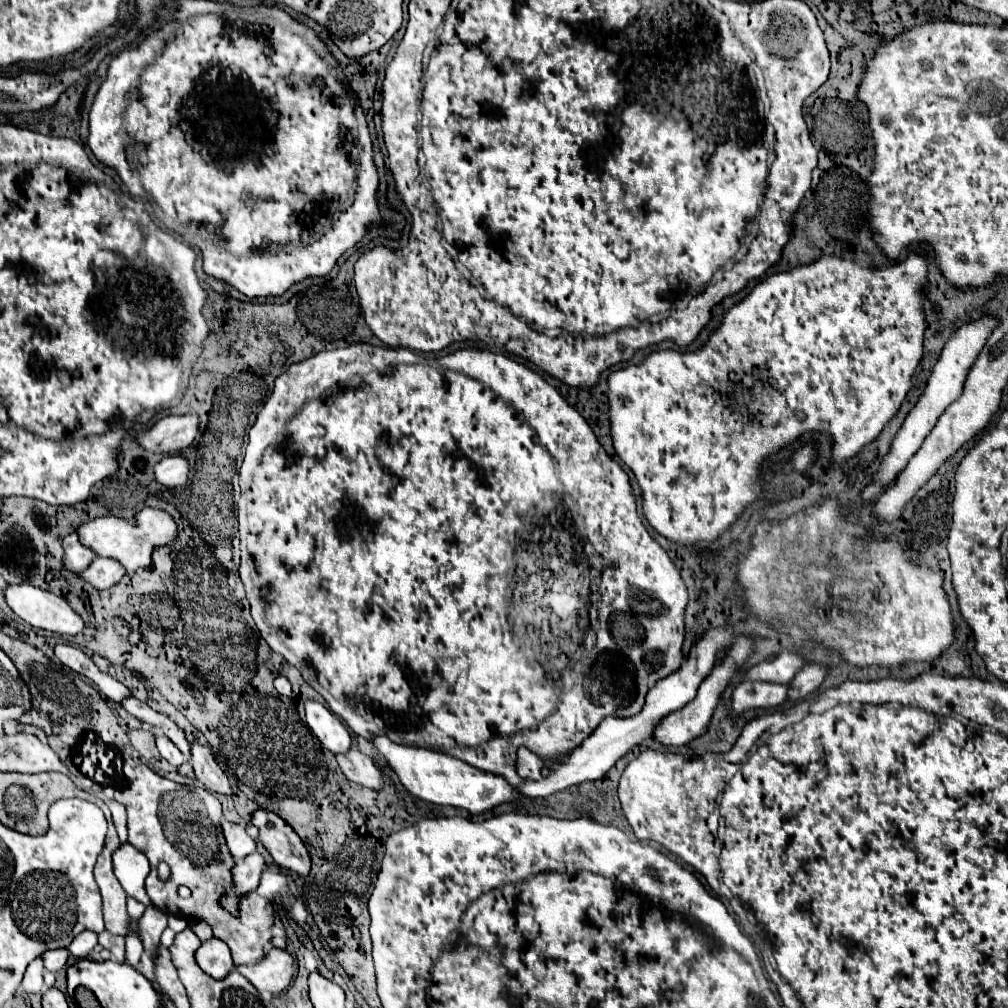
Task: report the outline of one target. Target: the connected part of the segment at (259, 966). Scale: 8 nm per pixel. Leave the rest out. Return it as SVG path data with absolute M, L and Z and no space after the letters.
M272 947L268 949L268 955L264 959L264 963L254 963L252 965L254 969L252 971L242 971L242 967L238 967L238 971L260 991L270 991L270 993L282 993L290 981L292 981L292 975L294 975L294 957L286 951L286 949L278 949L278 947Z

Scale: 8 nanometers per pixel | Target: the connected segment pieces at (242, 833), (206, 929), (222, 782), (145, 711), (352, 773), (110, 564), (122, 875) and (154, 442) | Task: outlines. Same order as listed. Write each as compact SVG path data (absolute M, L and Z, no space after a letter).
M222 819L222 829L224 829L224 837L226 837L228 849L230 849L234 859L244 859L246 855L256 851L258 843L254 837L248 835L246 825L238 825L238 823L232 823L228 819Z
M194 919L189 921L187 926L194 931L202 942L212 937L212 929L210 929L210 926L204 921Z
M192 745L192 765L194 765L196 779L208 791L216 791L216 793L222 793L222 795L232 795L230 781L228 781L226 773L222 771L222 767L216 763L210 747Z
M126 699L126 703L122 703L122 707L134 715L134 717L142 717L144 723L152 723L154 725L154 709L150 709L146 703L138 701L138 699Z
M352 747L346 755L336 755L338 765L342 769L342 773L364 787L370 789L382 789L384 787L384 773L382 769L364 753L360 753L356 747Z
M96 557L92 565L80 573L80 577L90 585L94 585L96 589L108 589L116 585L124 575L126 575L126 569L122 567L122 563L108 557Z
M122 843L112 855L112 863L114 863L114 873L124 891L136 901L150 905L150 899L144 889L144 879L150 873L148 857L130 843Z
M166 415L150 431L138 435L138 443L152 453L176 453L192 445L198 427L198 415Z

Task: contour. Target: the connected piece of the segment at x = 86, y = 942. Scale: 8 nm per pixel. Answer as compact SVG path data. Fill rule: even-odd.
M84 931L80 935L74 937L74 941L70 943L70 953L76 955L76 957L88 957L92 949L98 947L98 935L96 933L90 933L90 931Z

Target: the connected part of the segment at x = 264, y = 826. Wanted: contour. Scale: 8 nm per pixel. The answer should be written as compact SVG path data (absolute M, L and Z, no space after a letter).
M256 811L252 823L260 829L260 841L270 851L276 865L294 871L302 877L310 875L312 859L298 833L276 813Z

